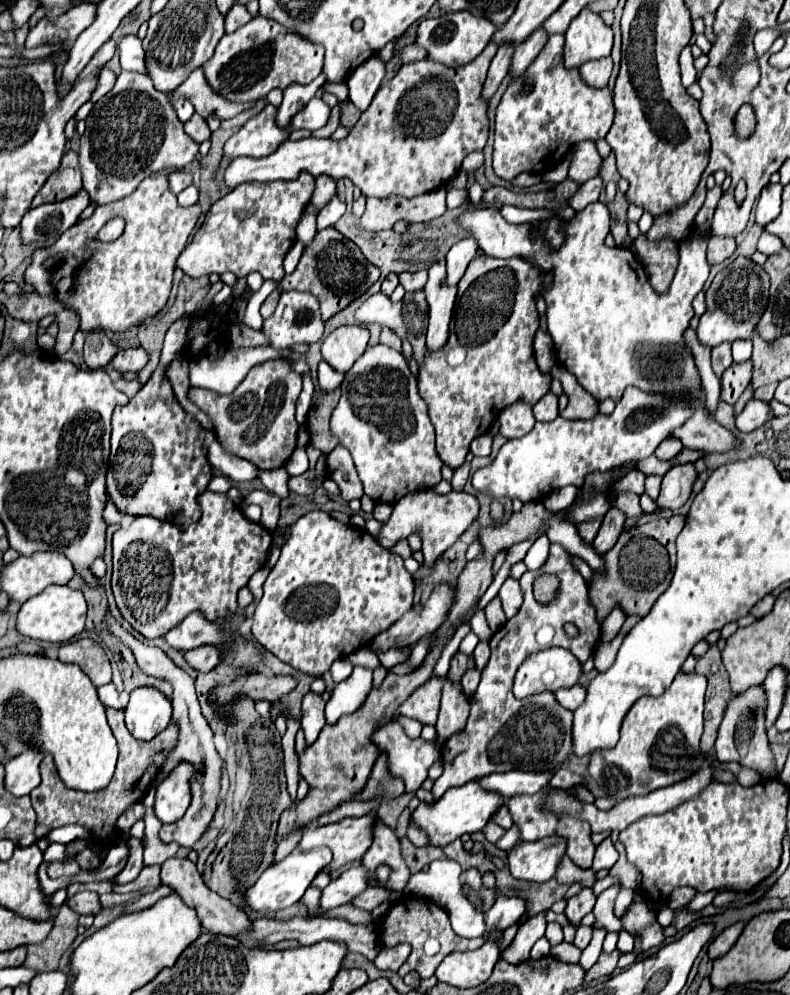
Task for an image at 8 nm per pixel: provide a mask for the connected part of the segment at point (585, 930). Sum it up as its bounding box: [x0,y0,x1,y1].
[574,925,592,951]

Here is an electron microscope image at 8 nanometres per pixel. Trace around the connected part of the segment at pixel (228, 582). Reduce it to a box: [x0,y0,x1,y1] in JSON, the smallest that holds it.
[112,491,272,639]

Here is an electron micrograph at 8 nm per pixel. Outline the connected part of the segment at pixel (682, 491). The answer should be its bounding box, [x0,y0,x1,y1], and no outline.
[656,463,698,511]

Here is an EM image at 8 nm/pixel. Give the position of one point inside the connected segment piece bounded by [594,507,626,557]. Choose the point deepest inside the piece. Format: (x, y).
(612, 525)

